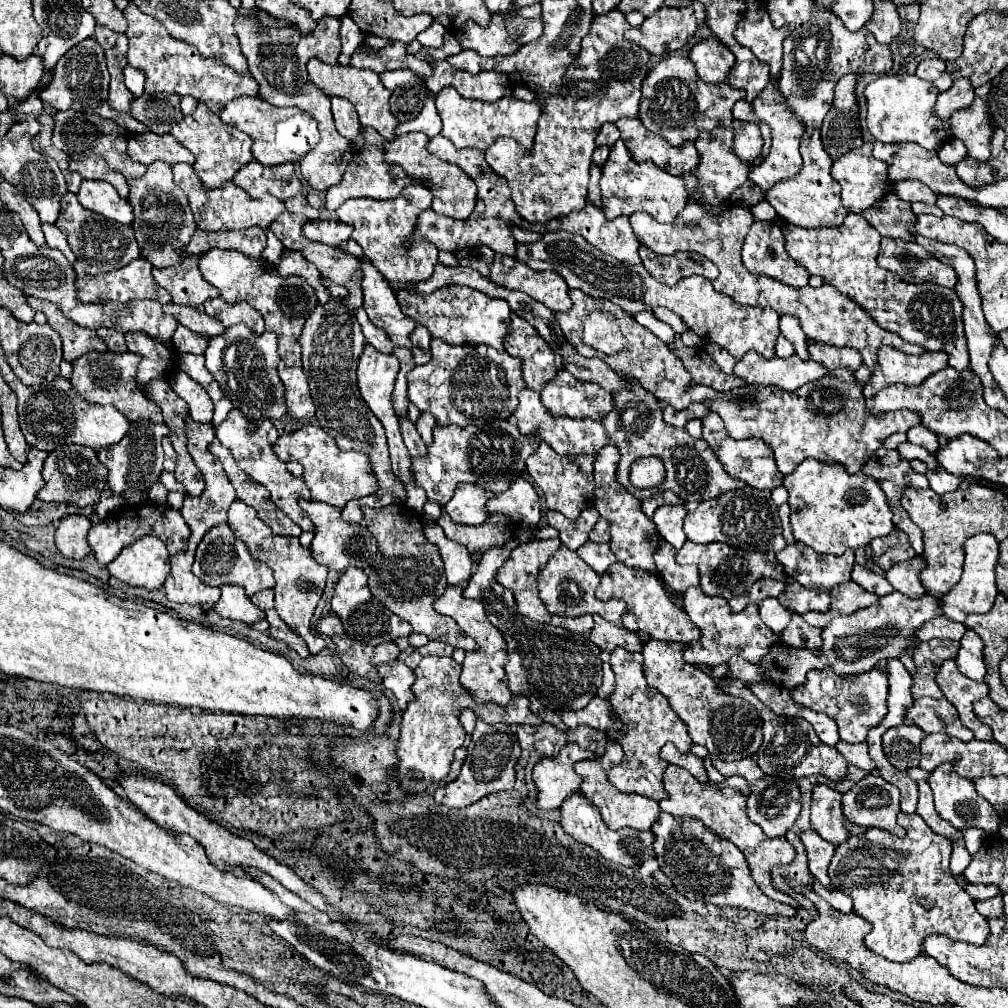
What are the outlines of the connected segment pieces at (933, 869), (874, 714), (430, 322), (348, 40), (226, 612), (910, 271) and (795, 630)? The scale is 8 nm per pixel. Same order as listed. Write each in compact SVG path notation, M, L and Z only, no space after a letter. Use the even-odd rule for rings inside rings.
M900 812L900 826L906 830L904 838L898 838L880 828L868 828L862 836L850 836L844 844L836 846L832 862L828 866L828 876L832 886L854 900L854 912L872 924L872 932L866 936L866 946L894 962L908 962L922 952L922 940L930 934L944 934L954 940L964 940L982 946L990 934L986 918L976 910L974 900L960 888L950 874L948 860L952 852L952 842L946 836L934 834L918 814ZM914 896L928 896L936 902L932 910L924 910Z
M830 666L821 670L811 670L804 684L790 690L790 696L798 706L828 714L838 724L840 738L852 744L866 740L870 728L880 724L888 714L888 706L886 706L888 678L878 668L872 668L856 676L838 676Z
M444 286L432 294L398 292L398 302L406 316L412 316L418 324L424 324L434 338L442 338L448 344L486 344L502 350L506 330L510 326L510 308L506 300L490 298L468 286Z
M346 14L340 18L340 40L342 40L342 52L338 58L340 66L350 66L350 58L352 52L356 52L356 48L364 42L364 34L360 32L360 28L354 24L354 20Z
M222 586L222 596L214 604L214 610L222 618L240 620L244 624L252 624L260 620L260 608L250 602L244 588L240 586Z
M886 238L882 240L882 250L878 256L878 264L896 272L902 280L908 282L934 282L940 286L954 288L956 286L956 270L948 264L936 260L930 252L914 242Z
M792 614L792 622L788 624L788 628L782 632L782 642L786 642L792 648L806 648L810 652L820 652L820 628L812 628L808 626L802 616Z

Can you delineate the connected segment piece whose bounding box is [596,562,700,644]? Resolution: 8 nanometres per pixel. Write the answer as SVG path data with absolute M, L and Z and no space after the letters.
M620 562L612 564L600 578L600 586L596 588L598 598L620 598L626 602L626 612L622 616L622 626L632 632L648 632L656 640L666 642L694 642L700 638L700 630L690 622L686 612L682 612L666 594L664 584L646 570L628 568Z

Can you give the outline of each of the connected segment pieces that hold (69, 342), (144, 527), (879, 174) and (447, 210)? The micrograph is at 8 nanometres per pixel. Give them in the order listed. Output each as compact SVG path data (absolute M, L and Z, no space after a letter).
M28 298L28 304L32 306L32 310L36 312L44 312L48 324L60 334L62 342L64 342L64 358L68 362L78 360L80 356L84 356L88 350L96 350L96 352L104 352L108 350L106 344L98 338L96 330L90 328L80 328L78 324L74 324L72 320L68 320L52 302L40 300L40 298Z
M140 502L140 504L122 506L116 512L112 512L112 516L108 516L108 520L104 520L100 524L94 524L88 532L88 542L90 542L90 548L92 548L98 564L106 566L120 554L122 548L126 548L128 544L136 542L138 538L142 538L146 534L158 536L166 544L168 552L174 556L174 554L178 554L186 548L188 538L190 538L190 528L184 524L184 518L180 516L178 510L174 510L166 504Z
M872 144L850 150L832 164L832 178L842 186L842 204L848 212L868 210L884 192L886 164L872 156Z
M410 132L410 134L398 136L394 142L386 144L386 160L402 166L410 176L424 180L424 186L434 194L434 202L432 202L434 212L456 218L456 220L468 220L470 214L474 212L474 206L478 200L476 198L476 184L456 164L444 162L444 160L432 156L426 148L428 140L430 138L422 136L422 132Z

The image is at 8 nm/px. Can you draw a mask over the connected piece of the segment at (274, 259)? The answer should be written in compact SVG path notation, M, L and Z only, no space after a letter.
M266 230L267 236L267 246L264 248L264 252L262 252L262 260L266 260L266 262L270 262L270 264L278 264L280 260L282 260L282 256L284 256L284 252L286 252L286 248L284 248L283 244L274 236L273 232L270 230Z

